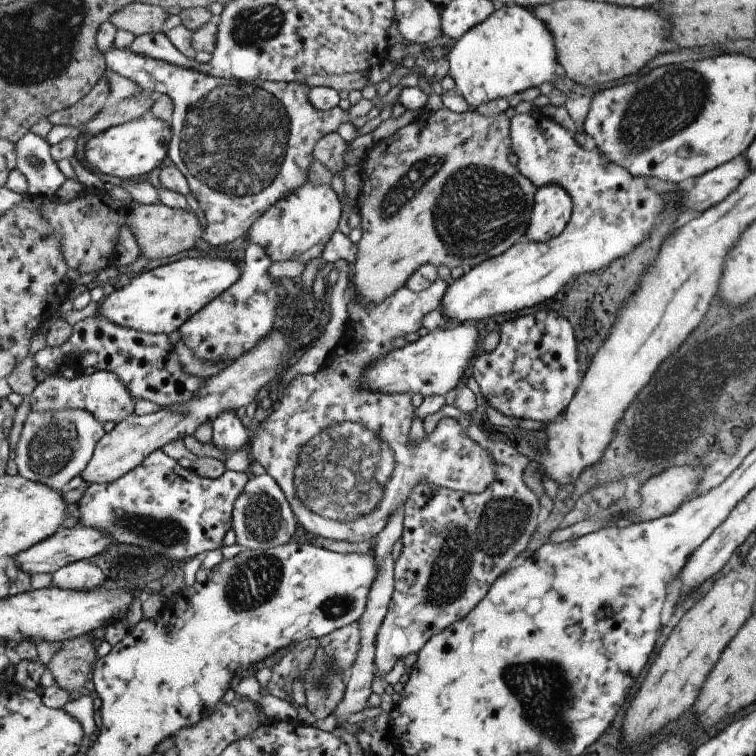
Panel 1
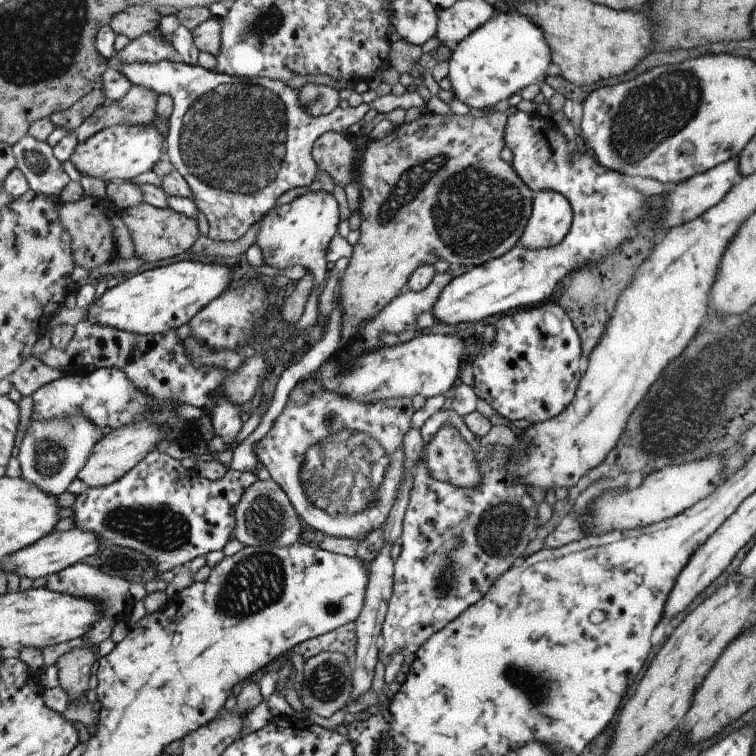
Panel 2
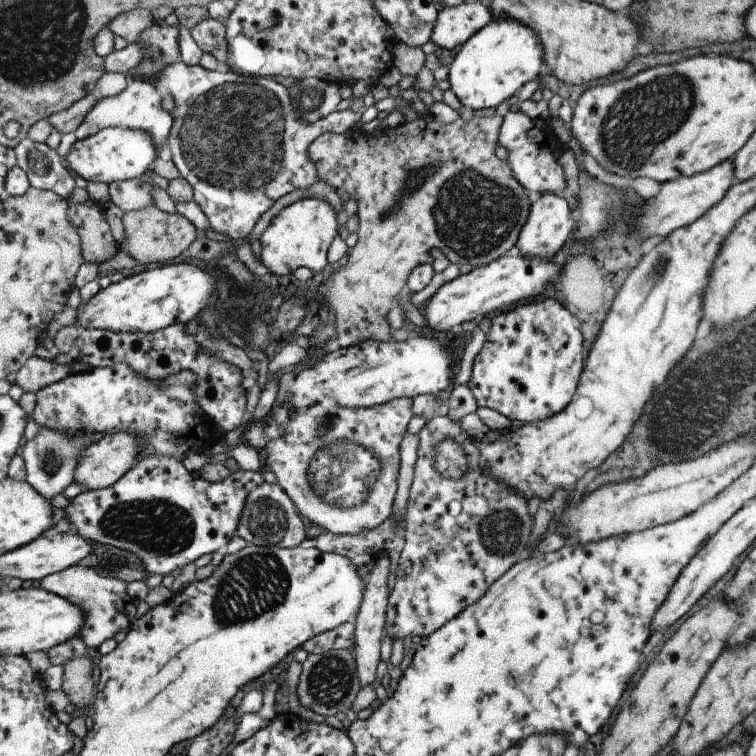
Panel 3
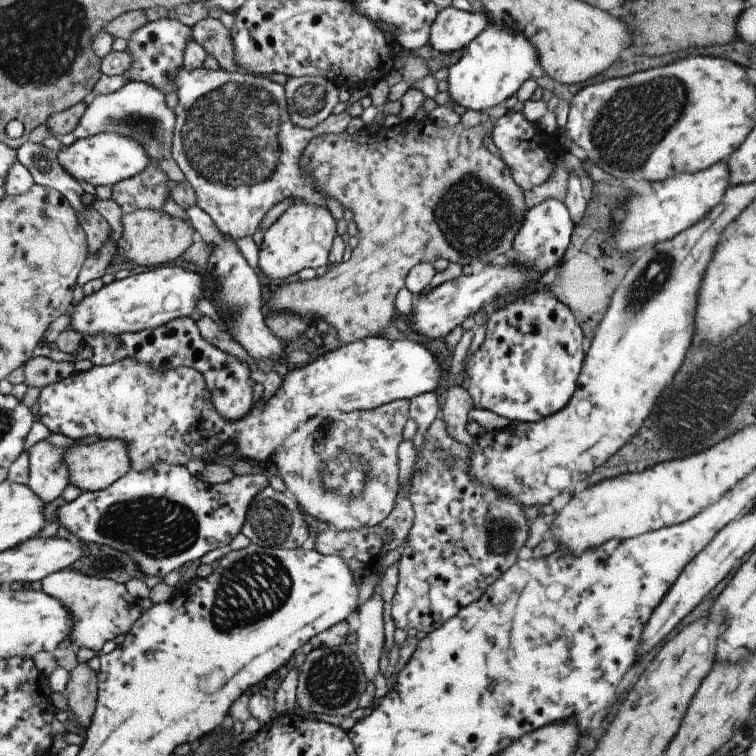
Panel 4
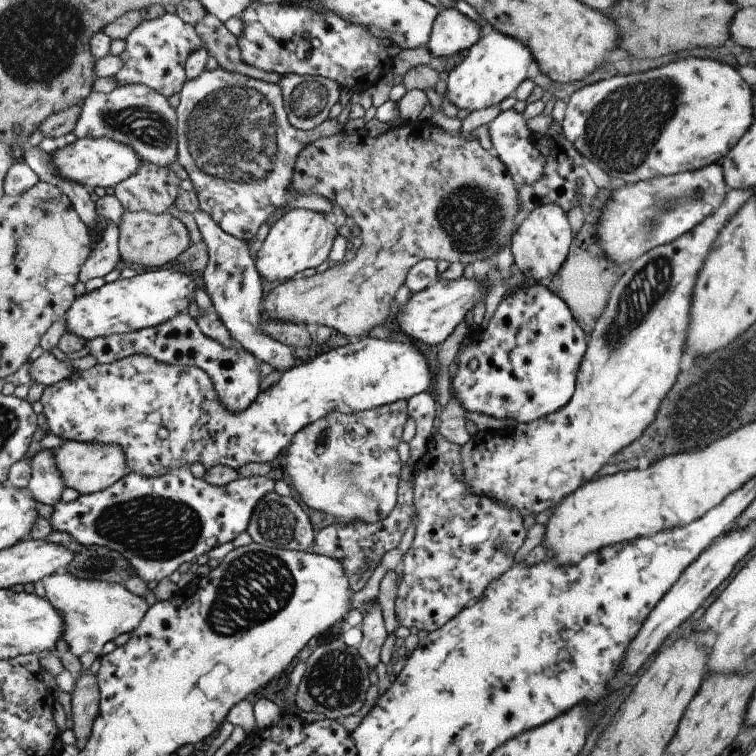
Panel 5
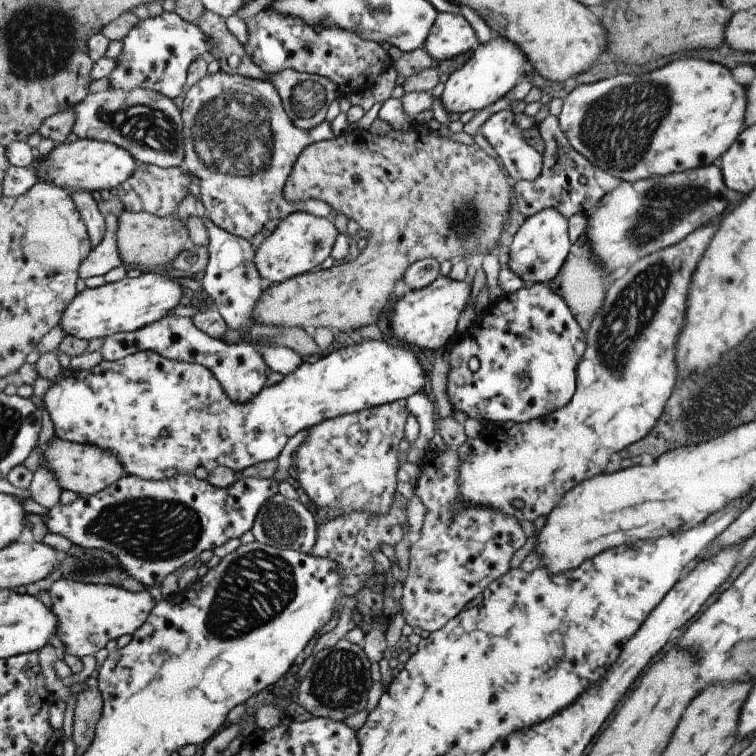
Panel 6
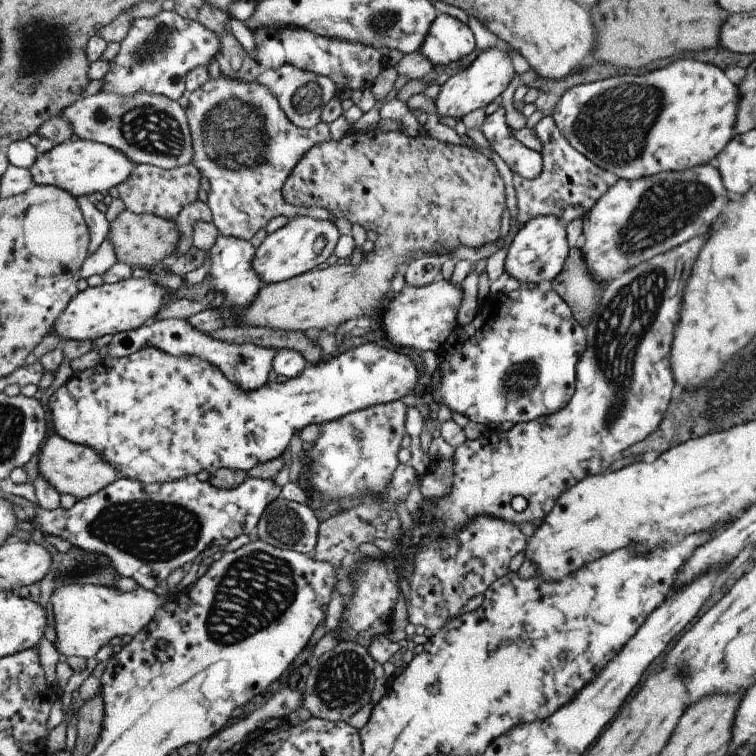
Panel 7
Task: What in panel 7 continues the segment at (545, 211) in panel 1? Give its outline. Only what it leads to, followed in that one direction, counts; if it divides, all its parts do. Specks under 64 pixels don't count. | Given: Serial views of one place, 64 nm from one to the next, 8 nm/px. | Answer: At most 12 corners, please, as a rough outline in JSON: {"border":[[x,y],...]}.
{"border":[[556,216],[526,222],[504,270],[523,285],[553,281],[571,249]]}

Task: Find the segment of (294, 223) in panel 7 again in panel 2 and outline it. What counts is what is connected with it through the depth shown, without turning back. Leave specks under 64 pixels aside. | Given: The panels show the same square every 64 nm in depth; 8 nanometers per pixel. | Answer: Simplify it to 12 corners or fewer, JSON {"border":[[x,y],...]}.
{"border":[[306,192],[262,217],[265,264],[304,266],[321,292],[340,210]]}

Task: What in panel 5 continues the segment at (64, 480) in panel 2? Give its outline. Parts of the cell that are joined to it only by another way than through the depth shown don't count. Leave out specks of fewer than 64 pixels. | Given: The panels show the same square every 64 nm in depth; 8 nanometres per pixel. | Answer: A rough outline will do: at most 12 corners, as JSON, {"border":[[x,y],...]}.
{"border":[[50,449],[32,458],[27,488],[34,500],[55,506],[64,480]]}

